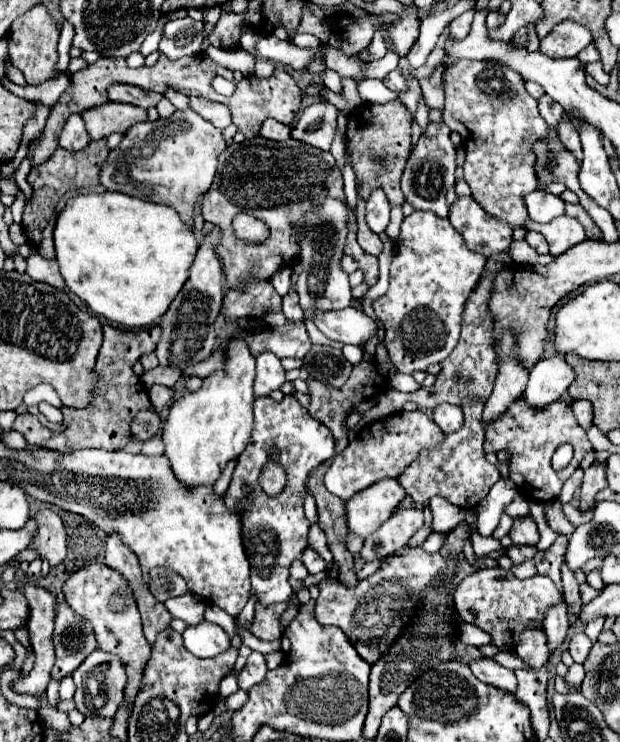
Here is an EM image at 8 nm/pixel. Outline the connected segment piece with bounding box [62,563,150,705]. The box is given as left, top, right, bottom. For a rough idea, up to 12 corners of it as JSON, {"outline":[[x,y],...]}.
{"outline":[[90,563],[62,593],[98,649],[126,665],[132,705],[150,659],[122,573]]}

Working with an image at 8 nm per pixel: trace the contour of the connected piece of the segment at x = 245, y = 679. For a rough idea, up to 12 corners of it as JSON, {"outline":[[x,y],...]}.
{"outline":[[254,651],[240,671],[240,689],[266,677],[266,657]]}

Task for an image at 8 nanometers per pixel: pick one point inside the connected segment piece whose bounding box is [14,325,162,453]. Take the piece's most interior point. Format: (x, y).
(119, 394)

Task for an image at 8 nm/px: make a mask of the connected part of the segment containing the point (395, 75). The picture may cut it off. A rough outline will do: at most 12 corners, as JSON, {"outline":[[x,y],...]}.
{"outline":[[400,69],[386,75],[384,85],[392,91],[404,89],[404,77]]}

